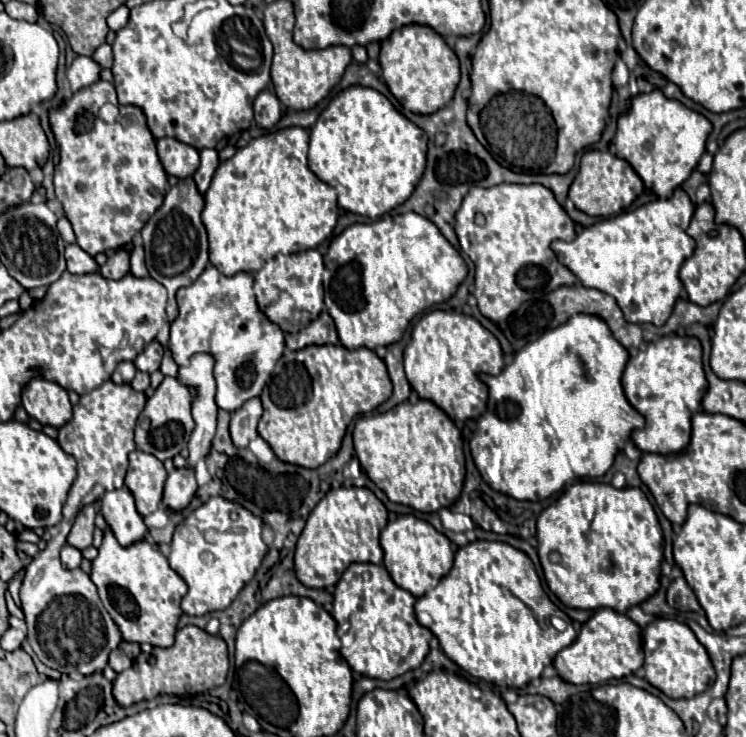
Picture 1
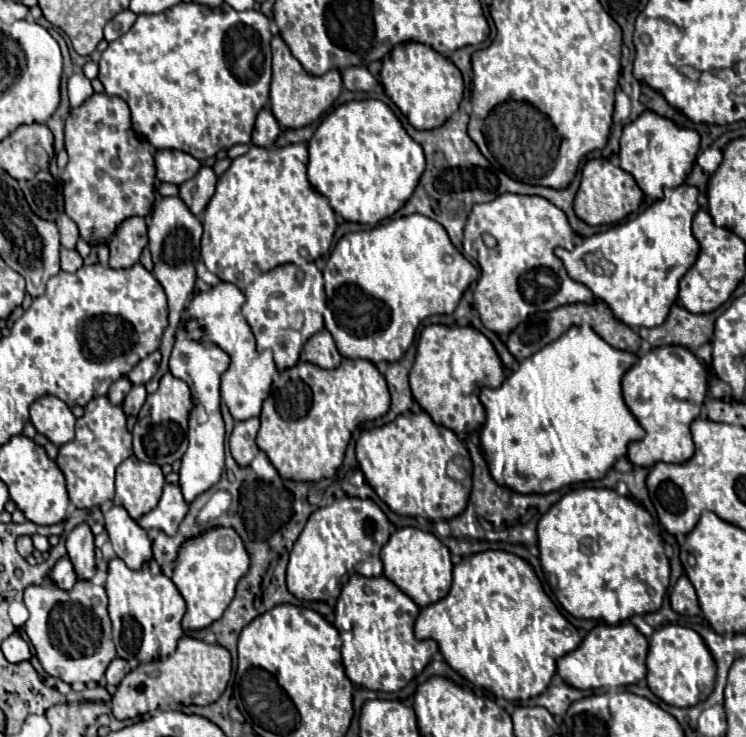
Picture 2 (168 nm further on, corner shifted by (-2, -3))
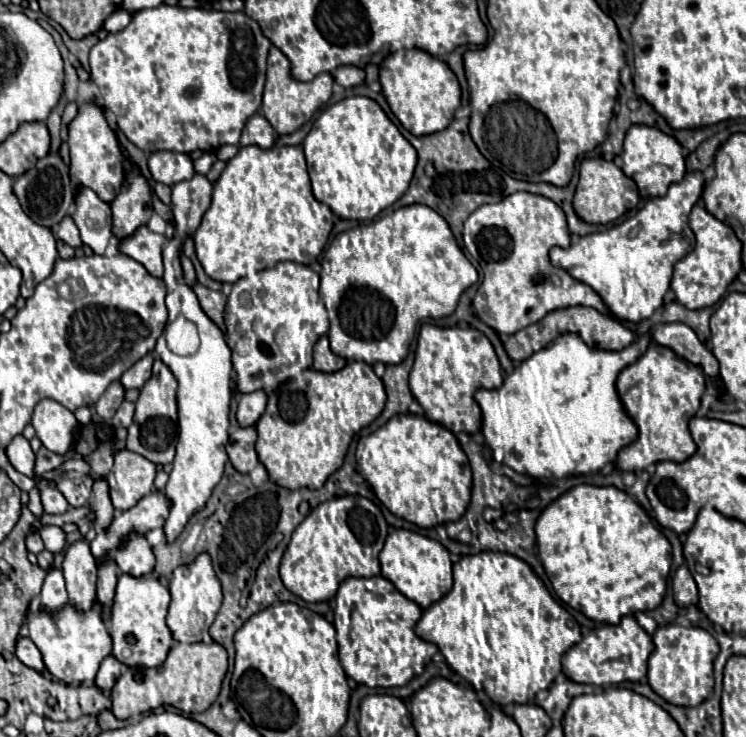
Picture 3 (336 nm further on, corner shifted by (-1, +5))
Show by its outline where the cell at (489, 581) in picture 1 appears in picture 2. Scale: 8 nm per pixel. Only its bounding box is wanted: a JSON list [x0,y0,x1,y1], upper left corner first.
[414,551,580,701]

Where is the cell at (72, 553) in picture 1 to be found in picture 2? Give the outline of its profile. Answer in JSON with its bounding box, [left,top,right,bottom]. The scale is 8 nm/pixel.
[50,557,76,591]

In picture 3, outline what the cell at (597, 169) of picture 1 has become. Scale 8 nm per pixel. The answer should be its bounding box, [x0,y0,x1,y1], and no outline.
[573,157,639,223]

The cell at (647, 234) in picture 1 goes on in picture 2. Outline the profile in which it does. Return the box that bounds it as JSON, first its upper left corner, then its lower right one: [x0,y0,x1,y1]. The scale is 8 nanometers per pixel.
[554,183,700,329]

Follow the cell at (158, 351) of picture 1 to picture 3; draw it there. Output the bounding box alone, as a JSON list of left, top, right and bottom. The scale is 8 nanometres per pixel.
[121,353,153,389]

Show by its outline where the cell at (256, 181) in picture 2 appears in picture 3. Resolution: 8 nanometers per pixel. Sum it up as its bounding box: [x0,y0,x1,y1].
[193,145,333,283]

